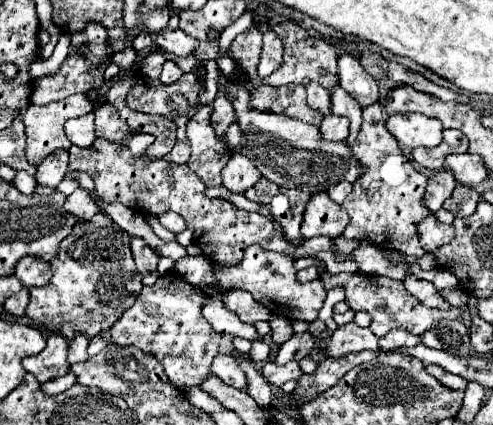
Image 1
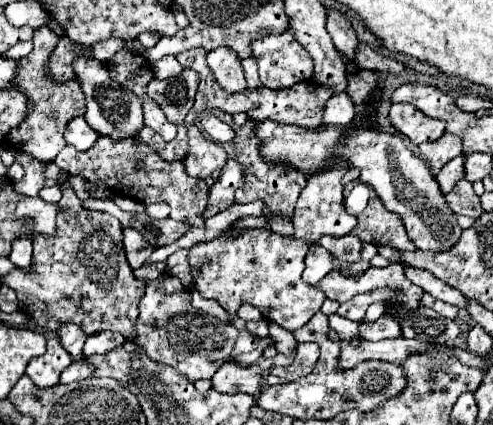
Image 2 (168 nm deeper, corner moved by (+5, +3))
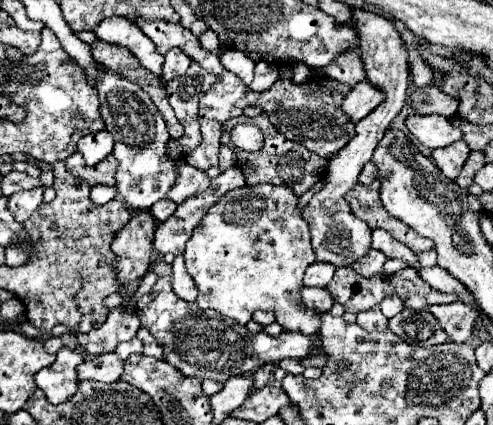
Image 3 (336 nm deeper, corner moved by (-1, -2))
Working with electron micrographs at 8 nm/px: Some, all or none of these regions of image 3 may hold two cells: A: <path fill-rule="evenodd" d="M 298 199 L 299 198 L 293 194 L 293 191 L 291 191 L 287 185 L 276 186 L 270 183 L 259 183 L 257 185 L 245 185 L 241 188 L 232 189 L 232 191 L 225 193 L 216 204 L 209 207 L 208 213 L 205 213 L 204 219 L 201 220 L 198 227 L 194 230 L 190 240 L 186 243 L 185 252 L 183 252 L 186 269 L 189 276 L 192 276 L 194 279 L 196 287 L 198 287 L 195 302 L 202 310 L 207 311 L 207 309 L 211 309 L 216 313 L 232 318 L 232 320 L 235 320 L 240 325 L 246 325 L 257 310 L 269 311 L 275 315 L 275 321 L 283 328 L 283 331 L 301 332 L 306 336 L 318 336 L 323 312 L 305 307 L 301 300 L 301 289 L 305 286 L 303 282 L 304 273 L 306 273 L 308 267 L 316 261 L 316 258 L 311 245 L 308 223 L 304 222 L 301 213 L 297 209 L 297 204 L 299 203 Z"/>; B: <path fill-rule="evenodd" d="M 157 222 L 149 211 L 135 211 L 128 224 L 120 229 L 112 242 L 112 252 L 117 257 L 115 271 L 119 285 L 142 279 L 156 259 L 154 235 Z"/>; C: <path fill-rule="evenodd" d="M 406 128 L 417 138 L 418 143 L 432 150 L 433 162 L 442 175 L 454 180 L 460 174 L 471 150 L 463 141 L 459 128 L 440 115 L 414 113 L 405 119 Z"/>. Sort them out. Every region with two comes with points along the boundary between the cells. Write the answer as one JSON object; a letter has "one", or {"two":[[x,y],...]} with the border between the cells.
{"A":"one","B":"one","C":{"two":[[462,140],[458,139],[448,145],[432,150]]}}

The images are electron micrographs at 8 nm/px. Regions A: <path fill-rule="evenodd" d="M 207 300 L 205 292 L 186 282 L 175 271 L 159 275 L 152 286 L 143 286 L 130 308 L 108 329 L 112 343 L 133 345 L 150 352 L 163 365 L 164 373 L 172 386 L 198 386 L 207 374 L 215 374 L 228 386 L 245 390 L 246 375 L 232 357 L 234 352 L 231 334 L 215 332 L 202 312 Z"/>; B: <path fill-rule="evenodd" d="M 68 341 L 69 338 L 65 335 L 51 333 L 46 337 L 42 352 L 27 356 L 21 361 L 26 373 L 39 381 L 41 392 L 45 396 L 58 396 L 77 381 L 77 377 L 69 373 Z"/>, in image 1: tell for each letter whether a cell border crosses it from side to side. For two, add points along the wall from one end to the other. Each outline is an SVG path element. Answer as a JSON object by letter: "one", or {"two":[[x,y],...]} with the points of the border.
{"A":{"two":[[231,355],[219,353],[211,361],[210,372]]},"B":{"two":[[68,373],[54,377],[40,383]]}}

